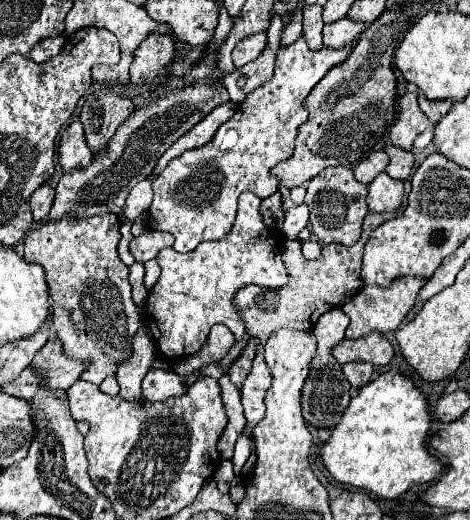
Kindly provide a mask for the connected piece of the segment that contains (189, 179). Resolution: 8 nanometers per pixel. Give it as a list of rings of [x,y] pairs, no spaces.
[[[297,39],[293,45],[279,49],[275,53],[275,69],[273,77],[251,91],[243,103],[237,107],[237,115],[233,115],[227,123],[223,123],[213,137],[211,143],[185,151],[181,157],[175,157],[169,161],[169,165],[153,179],[153,203],[147,209],[147,223],[149,229],[155,231],[167,231],[175,237],[173,249],[179,253],[193,251],[201,241],[215,241],[223,239],[235,219],[235,207],[241,193],[251,191],[261,199],[267,199],[279,189],[279,179],[271,175],[271,169],[283,161],[287,161],[293,155],[295,149],[295,137],[297,129],[307,121],[307,111],[303,109],[303,101],[311,93],[311,89],[327,75],[329,69],[343,63],[347,55],[353,51],[353,45],[357,39],[341,49],[321,49],[321,51],[309,51],[305,39]]]

